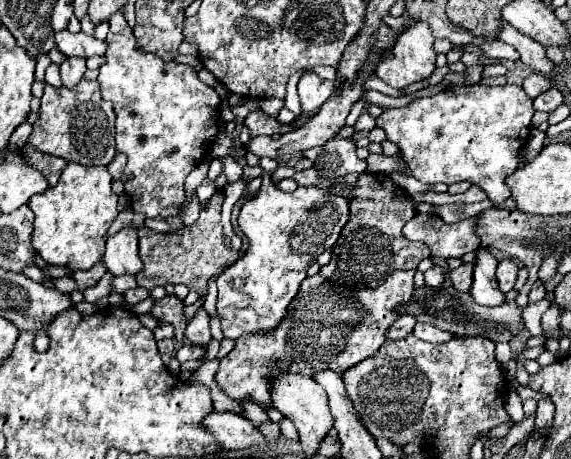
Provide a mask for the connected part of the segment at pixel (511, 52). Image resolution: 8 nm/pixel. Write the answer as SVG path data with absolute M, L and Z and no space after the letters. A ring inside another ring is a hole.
M489 40L489 42L483 42L479 46L479 50L487 56L487 58L507 58L507 60L519 60L517 56L517 50L501 40Z

